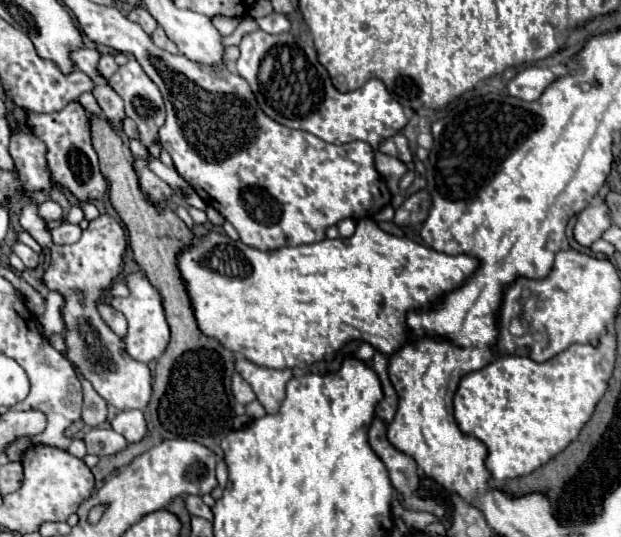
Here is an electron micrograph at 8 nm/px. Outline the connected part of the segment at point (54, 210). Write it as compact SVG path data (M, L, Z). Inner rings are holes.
M48 200L48 202L40 204L40 216L44 220L62 220L64 218L64 212L62 212L62 206L60 204Z

